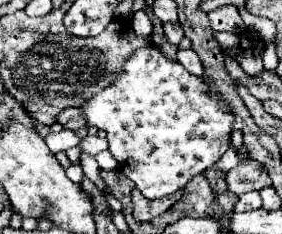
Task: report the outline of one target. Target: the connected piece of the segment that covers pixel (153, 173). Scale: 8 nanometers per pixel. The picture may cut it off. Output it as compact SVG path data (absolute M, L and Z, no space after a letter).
M156 46L136 50L116 80L80 106L86 126L108 134L118 168L146 198L162 198L202 174L230 146L234 116L222 96L212 94L202 78L162 56Z

